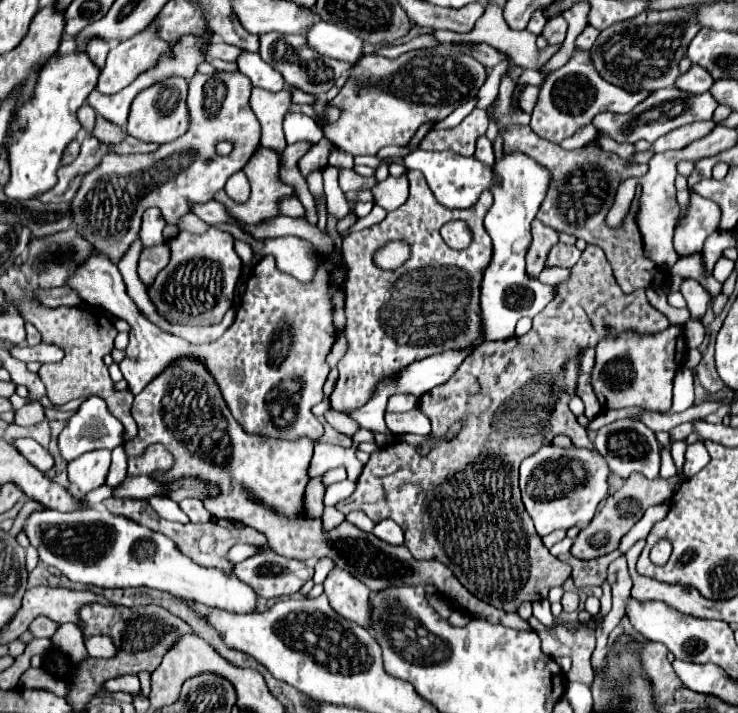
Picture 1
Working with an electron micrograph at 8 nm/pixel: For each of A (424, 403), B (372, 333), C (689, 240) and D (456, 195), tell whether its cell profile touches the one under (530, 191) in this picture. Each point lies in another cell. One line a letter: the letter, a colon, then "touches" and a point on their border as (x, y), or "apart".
A: touches (546, 304)
B: touches (487, 265)
C: apart
D: touches (492, 178)

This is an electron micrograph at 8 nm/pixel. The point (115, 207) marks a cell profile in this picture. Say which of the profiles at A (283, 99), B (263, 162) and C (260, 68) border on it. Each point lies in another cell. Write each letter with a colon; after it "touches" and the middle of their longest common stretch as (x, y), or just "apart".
A: touches (255, 115)
B: touches (250, 156)
C: touches (246, 77)

